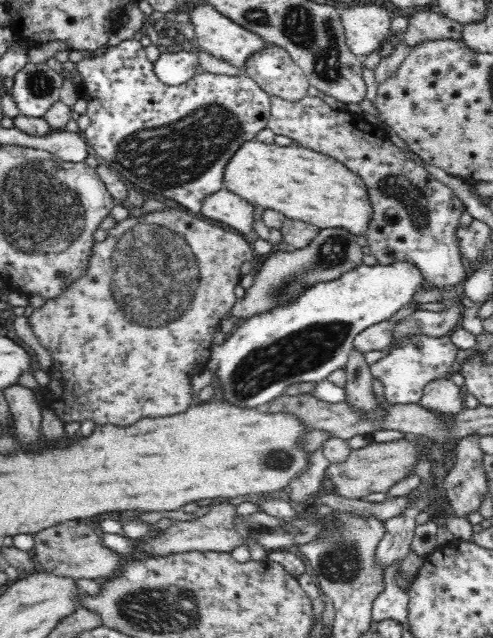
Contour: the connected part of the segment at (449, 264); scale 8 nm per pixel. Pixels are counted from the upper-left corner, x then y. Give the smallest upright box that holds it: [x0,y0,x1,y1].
[267,96,469,290]

